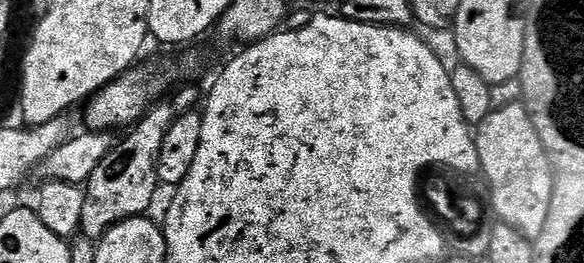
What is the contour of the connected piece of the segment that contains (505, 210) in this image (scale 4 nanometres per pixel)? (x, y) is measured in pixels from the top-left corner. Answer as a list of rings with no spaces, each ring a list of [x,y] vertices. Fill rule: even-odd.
[[[524,103],[509,104],[501,109],[493,110],[475,130],[477,155],[481,161],[480,173],[485,173],[489,181],[489,198],[493,201],[492,213],[502,223],[509,225],[528,240],[535,240],[543,232],[543,224],[547,224],[547,212],[551,208],[553,195],[553,168],[549,164],[549,154],[543,148],[543,140],[539,140],[539,132],[535,132],[535,124]]]

